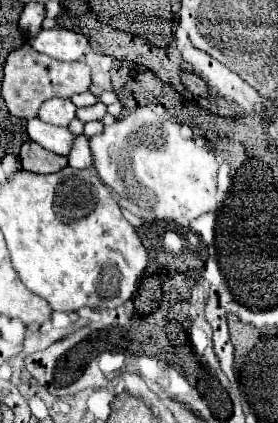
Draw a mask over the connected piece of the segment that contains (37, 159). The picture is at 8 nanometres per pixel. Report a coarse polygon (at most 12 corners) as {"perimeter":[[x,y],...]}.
{"perimeter":[[28,140],[20,148],[22,168],[30,172],[58,172],[66,156]]}

